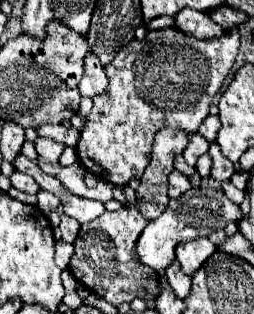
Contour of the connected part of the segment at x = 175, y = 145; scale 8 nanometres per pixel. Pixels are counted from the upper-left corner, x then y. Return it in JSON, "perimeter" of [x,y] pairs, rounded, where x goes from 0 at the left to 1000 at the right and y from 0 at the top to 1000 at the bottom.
{"perimeter":[[[638,411],[606,443],[598,513],[551,564],[535,659],[575,697],[622,691],[661,653],[661,557],[685,538],[685,500],[724,487],[740,424],[717,411]]]}

